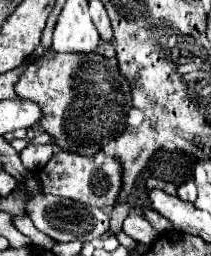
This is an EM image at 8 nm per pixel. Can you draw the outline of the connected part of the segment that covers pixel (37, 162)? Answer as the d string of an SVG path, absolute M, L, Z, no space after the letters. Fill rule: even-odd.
M28 144L28 146L22 150L20 158L22 158L22 164L24 164L30 172L36 172L36 170L40 170L40 168L52 158L52 154L54 154L52 144Z

